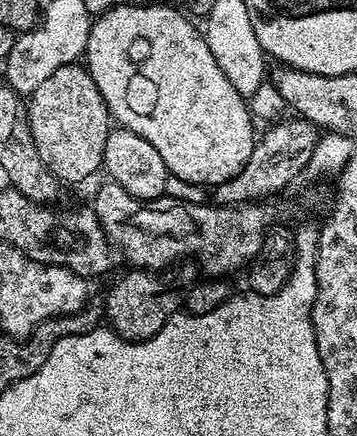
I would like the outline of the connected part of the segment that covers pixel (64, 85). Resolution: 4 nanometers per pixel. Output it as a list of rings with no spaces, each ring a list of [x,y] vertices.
[[[75,63],[54,70],[54,74],[27,97],[26,104],[26,119],[34,134],[34,146],[38,146],[38,155],[57,180],[65,185],[80,184],[101,171],[110,113],[87,67]]]

